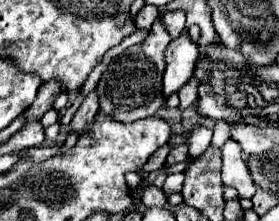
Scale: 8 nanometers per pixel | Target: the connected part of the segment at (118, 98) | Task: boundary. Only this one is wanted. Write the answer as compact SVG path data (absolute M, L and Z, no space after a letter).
M155 21L151 27L149 37L135 45L125 49L119 57L111 59L107 69L101 75L101 81L97 83L97 95L99 95L99 111L107 113L115 121L131 123L137 119L153 117L159 107L165 105L165 95L161 95L161 77L165 73L165 57L163 51L169 45L171 37L165 31L163 23Z

